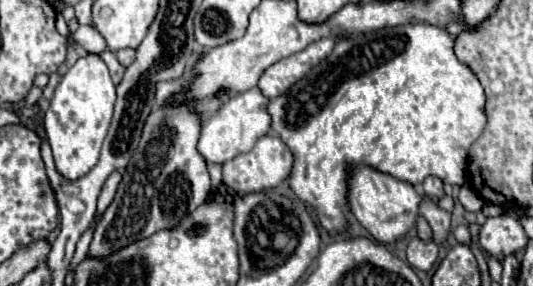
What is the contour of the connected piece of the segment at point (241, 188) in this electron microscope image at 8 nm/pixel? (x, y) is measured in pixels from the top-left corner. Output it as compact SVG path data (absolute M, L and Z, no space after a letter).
M274 133L264 135L262 139L258 139L258 143L254 145L252 151L236 155L232 161L224 163L224 167L222 167L224 183L228 187L232 187L238 195L272 189L272 187L280 185L284 179L288 179L288 175L292 171L292 163L294 163L294 155L286 147L286 143L282 143L282 139L278 139L278 135L274 135Z

